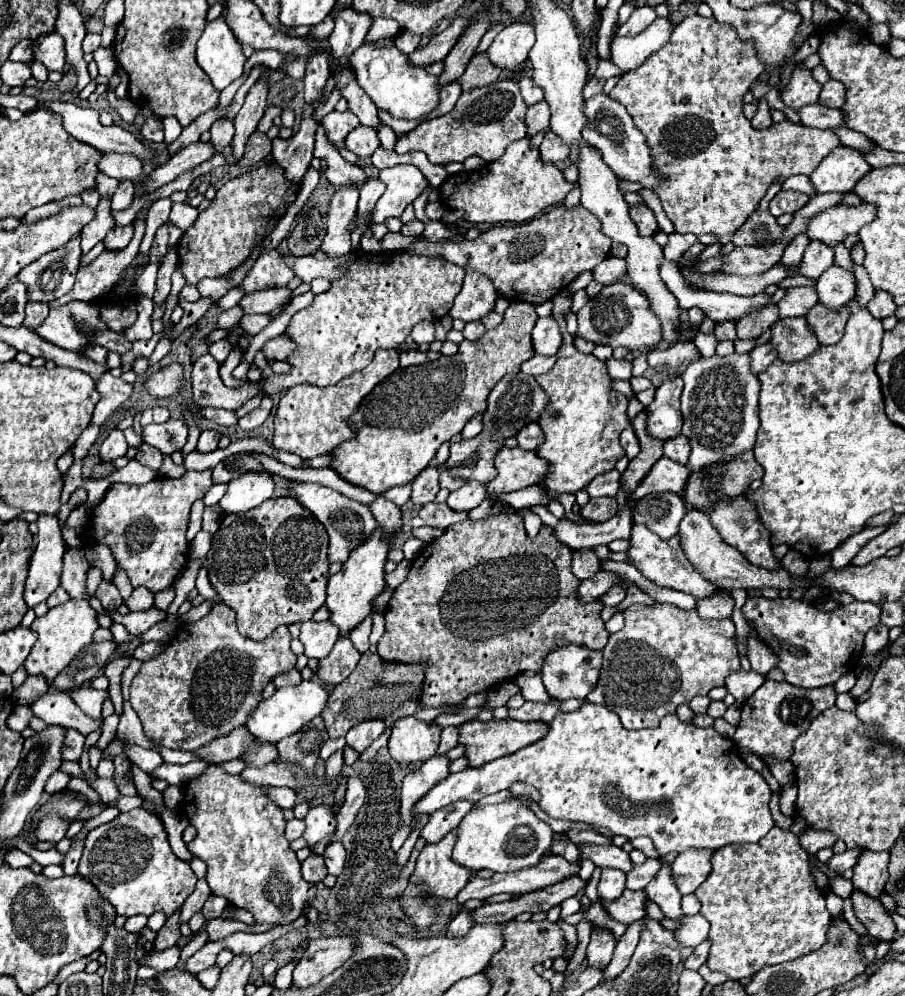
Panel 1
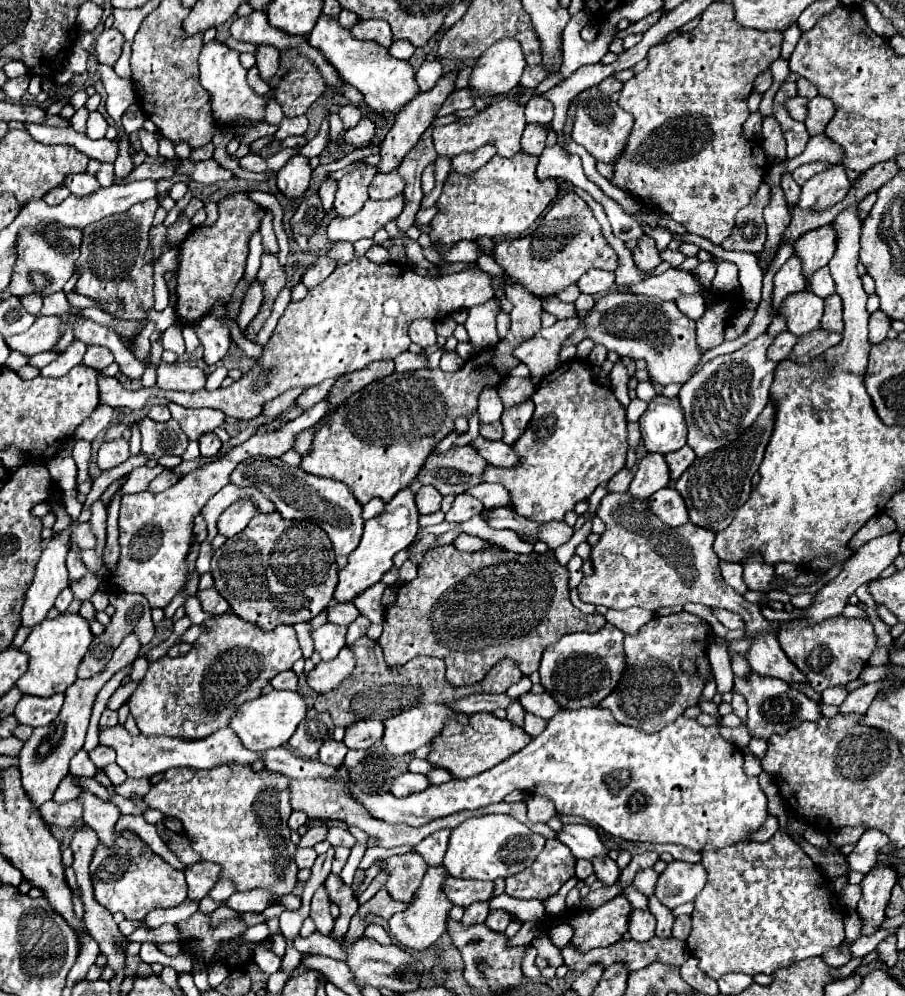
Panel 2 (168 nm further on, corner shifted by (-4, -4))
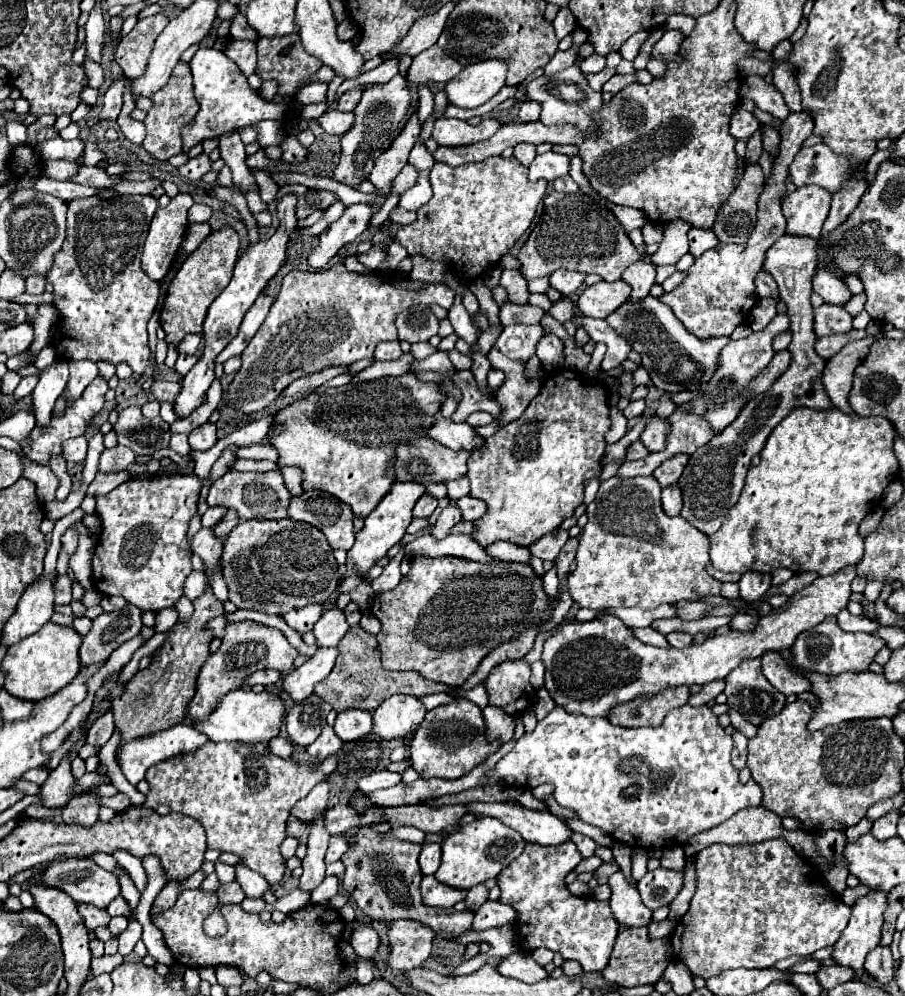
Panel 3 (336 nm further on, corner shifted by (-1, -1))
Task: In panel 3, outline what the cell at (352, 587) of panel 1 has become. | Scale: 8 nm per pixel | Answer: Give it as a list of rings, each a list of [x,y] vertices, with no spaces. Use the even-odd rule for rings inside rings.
[[[395,482],[389,490],[389,494],[385,494],[385,498],[373,508],[373,512],[365,518],[365,526],[363,530],[357,534],[353,548],[347,554],[347,570],[345,576],[351,574],[365,574],[379,558],[383,558],[387,554],[387,550],[391,546],[395,546],[403,536],[405,530],[409,526],[409,522],[413,520],[411,510],[415,506],[415,502],[425,494],[425,486],[417,484],[417,482]]]

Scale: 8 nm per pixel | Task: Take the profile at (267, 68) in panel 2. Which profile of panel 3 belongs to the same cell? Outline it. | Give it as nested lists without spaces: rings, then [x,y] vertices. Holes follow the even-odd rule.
[[[237,12],[231,20],[231,38],[235,38],[235,40],[253,40],[253,42],[259,40],[257,32],[249,28],[243,12]]]

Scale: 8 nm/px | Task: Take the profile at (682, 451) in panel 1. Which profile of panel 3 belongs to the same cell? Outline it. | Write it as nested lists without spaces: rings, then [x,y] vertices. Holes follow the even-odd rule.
[[[677,454],[669,460],[665,460],[657,470],[653,470],[653,478],[661,484],[661,488],[669,486],[669,484],[677,484],[685,464],[687,464],[687,454]]]

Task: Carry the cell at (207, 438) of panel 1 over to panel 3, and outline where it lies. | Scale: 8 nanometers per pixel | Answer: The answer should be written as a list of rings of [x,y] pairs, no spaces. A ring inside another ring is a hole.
[[[203,424],[189,434],[189,444],[193,450],[209,450],[215,442],[217,442],[217,436],[215,436],[213,424]]]

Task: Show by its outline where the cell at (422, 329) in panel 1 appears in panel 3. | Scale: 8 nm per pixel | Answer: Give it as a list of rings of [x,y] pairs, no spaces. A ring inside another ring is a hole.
[[[421,304],[411,306],[409,310],[403,310],[397,316],[395,324],[397,324],[399,340],[407,340],[411,344],[429,340],[439,330],[439,320],[435,318],[435,314]]]

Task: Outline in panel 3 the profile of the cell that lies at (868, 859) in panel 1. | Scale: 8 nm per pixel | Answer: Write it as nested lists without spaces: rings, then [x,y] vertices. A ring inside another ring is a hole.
[[[869,892],[867,896],[857,898],[857,902],[851,906],[853,914],[851,920],[847,924],[847,928],[843,930],[843,936],[839,938],[839,942],[833,946],[833,954],[831,958],[835,960],[837,966],[845,966],[853,970],[853,980],[859,980],[863,976],[863,962],[865,956],[879,944],[881,938],[881,926],[883,926],[883,912],[887,908],[887,896],[885,892]]]

